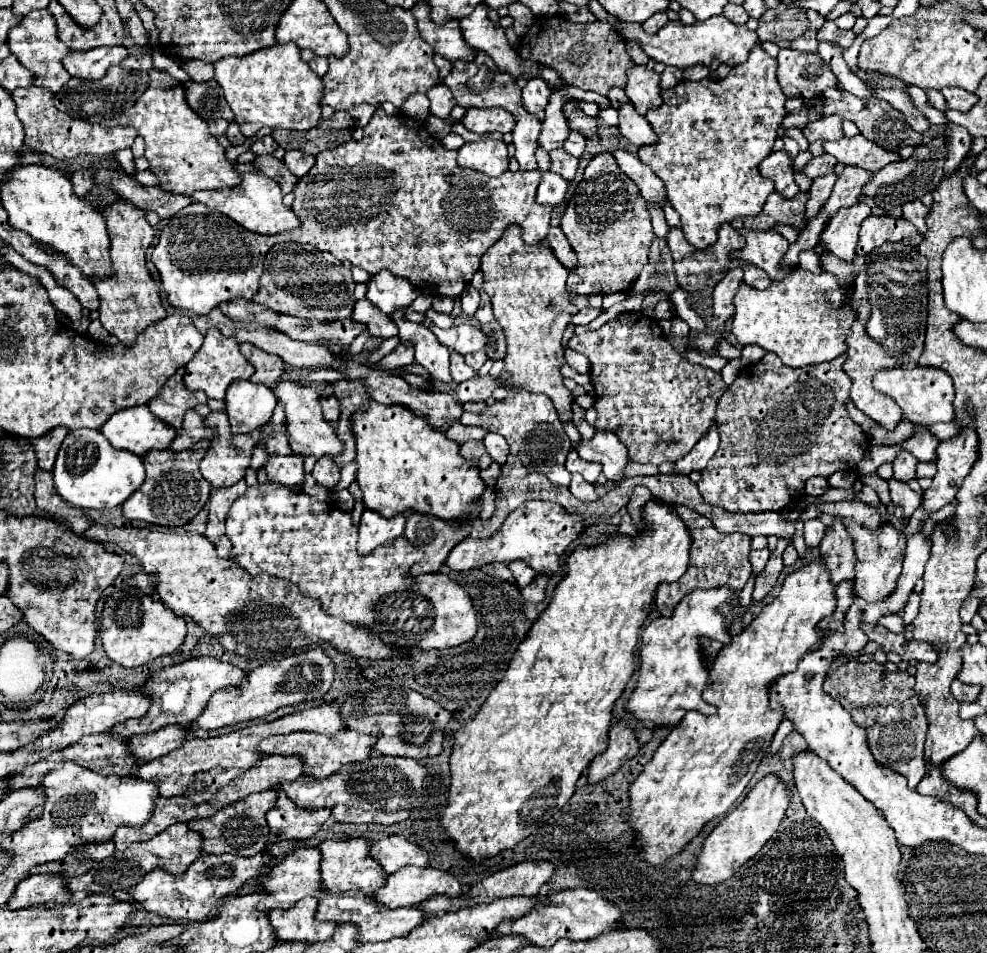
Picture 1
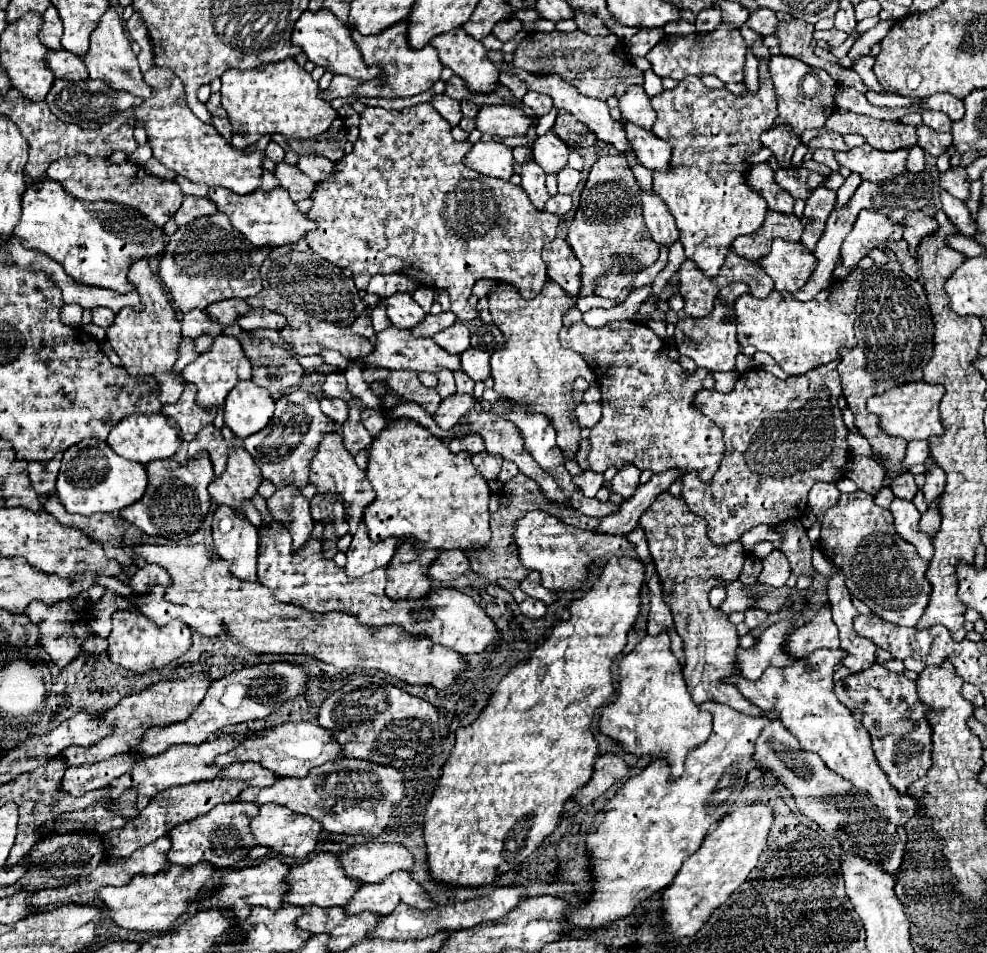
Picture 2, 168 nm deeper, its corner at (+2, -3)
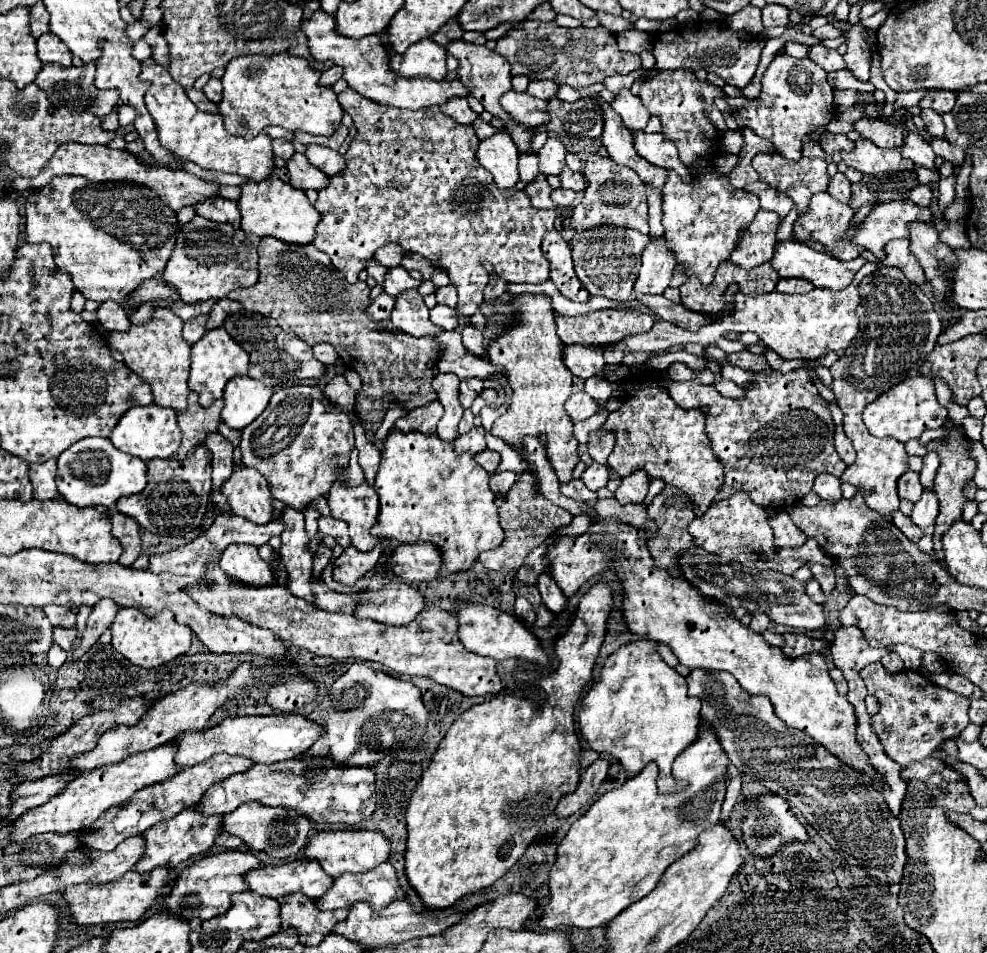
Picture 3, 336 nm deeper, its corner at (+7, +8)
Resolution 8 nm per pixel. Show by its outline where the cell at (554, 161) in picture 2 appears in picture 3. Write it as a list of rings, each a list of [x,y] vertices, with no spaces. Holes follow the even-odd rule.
[[[548,138],[546,144],[538,150],[538,158],[540,172],[544,176],[558,176],[560,170],[566,166],[566,148],[556,138]]]

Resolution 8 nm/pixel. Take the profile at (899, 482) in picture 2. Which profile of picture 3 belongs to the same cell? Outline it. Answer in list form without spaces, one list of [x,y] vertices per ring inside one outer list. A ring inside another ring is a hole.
[[[908,470],[908,472],[904,472],[904,474],[900,476],[900,480],[898,480],[898,496],[900,496],[900,498],[906,498],[906,500],[910,500],[910,502],[914,504],[914,502],[920,498],[922,490],[924,490],[924,488],[922,488],[916,472]]]

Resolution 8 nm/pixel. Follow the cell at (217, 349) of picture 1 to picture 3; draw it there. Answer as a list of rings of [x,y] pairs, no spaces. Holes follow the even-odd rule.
[[[220,326],[214,330],[208,330],[194,346],[192,346],[192,368],[188,378],[188,388],[194,390],[200,398],[200,406],[208,408],[214,400],[222,398],[224,386],[234,376],[244,376],[248,372],[248,354],[246,350],[236,344],[230,334]]]

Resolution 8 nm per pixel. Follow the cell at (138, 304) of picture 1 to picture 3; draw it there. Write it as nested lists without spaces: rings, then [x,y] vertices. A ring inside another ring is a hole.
[[[158,308],[154,318],[144,326],[130,326],[128,332],[110,332],[110,348],[124,356],[124,364],[152,388],[154,404],[186,410],[188,372],[190,372],[190,344],[182,338],[182,320],[170,308]]]

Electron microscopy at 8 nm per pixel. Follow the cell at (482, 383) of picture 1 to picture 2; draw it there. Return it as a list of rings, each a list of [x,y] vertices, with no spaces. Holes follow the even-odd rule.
[[[455,393],[455,395],[451,395],[451,397],[441,401],[441,405],[439,405],[437,413],[433,415],[433,419],[435,419],[435,423],[439,427],[451,429],[467,411],[473,409],[473,403],[475,403],[473,395],[459,395],[459,393]]]

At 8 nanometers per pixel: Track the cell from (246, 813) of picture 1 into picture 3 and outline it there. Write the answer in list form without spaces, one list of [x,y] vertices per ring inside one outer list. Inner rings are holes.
[[[192,808],[182,810],[168,822],[164,820],[160,824],[148,828],[142,834],[142,838],[146,840],[146,850],[144,850],[142,858],[138,860],[138,864],[134,866],[134,870],[140,874],[148,874],[156,866],[172,866],[174,868],[194,856],[202,856],[212,848],[212,844],[220,832],[222,832],[222,816],[208,818],[204,814],[198,814],[198,810],[192,810]]]

